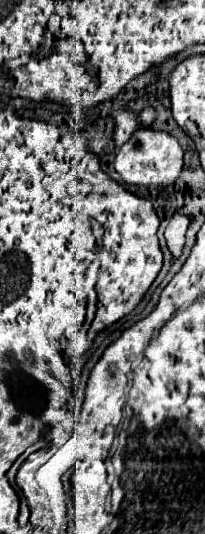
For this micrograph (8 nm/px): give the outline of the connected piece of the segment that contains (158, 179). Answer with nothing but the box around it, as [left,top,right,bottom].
[114,127,184,187]

